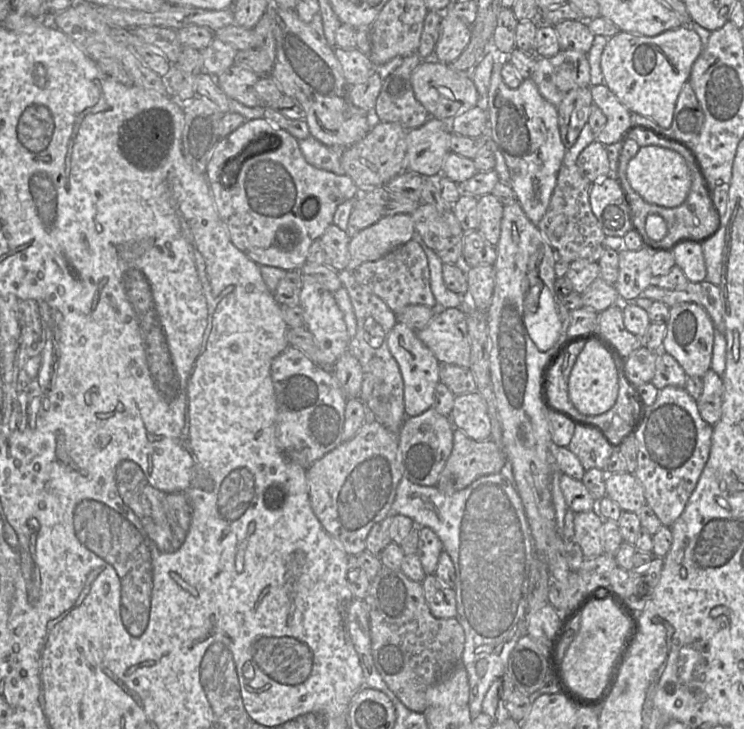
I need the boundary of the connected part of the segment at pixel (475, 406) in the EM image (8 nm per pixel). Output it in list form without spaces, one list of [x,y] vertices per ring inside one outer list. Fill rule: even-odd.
[[[477,391],[455,396],[450,421],[455,429],[476,441],[491,439],[487,402]]]

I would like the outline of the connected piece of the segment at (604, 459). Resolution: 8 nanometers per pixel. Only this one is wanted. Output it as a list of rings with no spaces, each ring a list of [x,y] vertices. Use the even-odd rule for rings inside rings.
[[[575,426],[567,447],[578,457],[585,470],[605,470],[615,450],[598,432],[581,426]]]

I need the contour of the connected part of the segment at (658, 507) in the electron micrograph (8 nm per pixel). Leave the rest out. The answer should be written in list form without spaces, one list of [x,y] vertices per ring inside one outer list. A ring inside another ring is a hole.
[[[667,386],[659,390],[651,406],[645,407],[644,420],[635,435],[638,453],[634,475],[644,488],[646,505],[654,511],[662,525],[671,527],[685,510],[709,459],[713,426],[703,420],[697,401],[684,388]]]

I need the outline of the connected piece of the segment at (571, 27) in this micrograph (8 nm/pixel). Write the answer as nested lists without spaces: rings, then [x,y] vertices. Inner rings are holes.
[[[566,20],[554,26],[561,50],[572,50],[587,54],[595,35],[589,30],[587,21]]]

